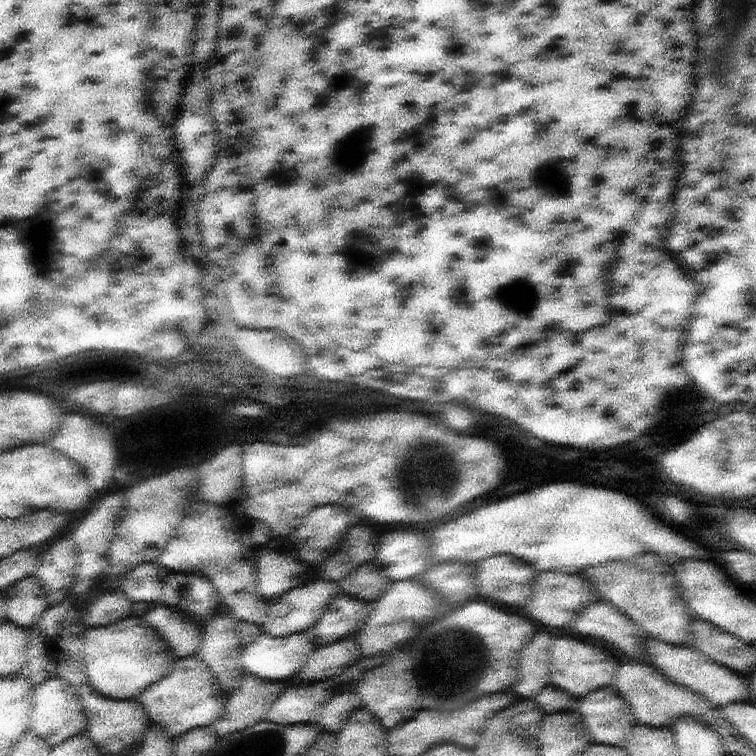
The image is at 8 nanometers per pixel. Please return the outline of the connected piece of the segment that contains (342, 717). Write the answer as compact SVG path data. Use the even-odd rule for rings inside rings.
M338 694L324 706L320 718L318 718L319 732L340 732L350 716L360 708L360 700L356 694Z

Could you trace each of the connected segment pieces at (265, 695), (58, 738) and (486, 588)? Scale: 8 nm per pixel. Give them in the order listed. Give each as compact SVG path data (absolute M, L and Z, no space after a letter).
M256 676L242 678L240 688L229 696L228 712L224 713L224 720L212 725L214 730L220 738L224 738L257 724L276 704L284 688L284 682L266 682Z
M52 678L35 688L36 691L36 716L34 717L34 732L36 736L45 740L53 748L59 747L60 742L68 740L68 736L86 736L86 728L90 724L90 718L84 716L84 708L80 704L80 698L74 694L72 684L64 682L64 679Z
M508 554L486 558L475 570L478 570L478 592L486 596L482 599L501 606L510 604L510 600L514 600L514 604L527 604L538 574L533 566Z

